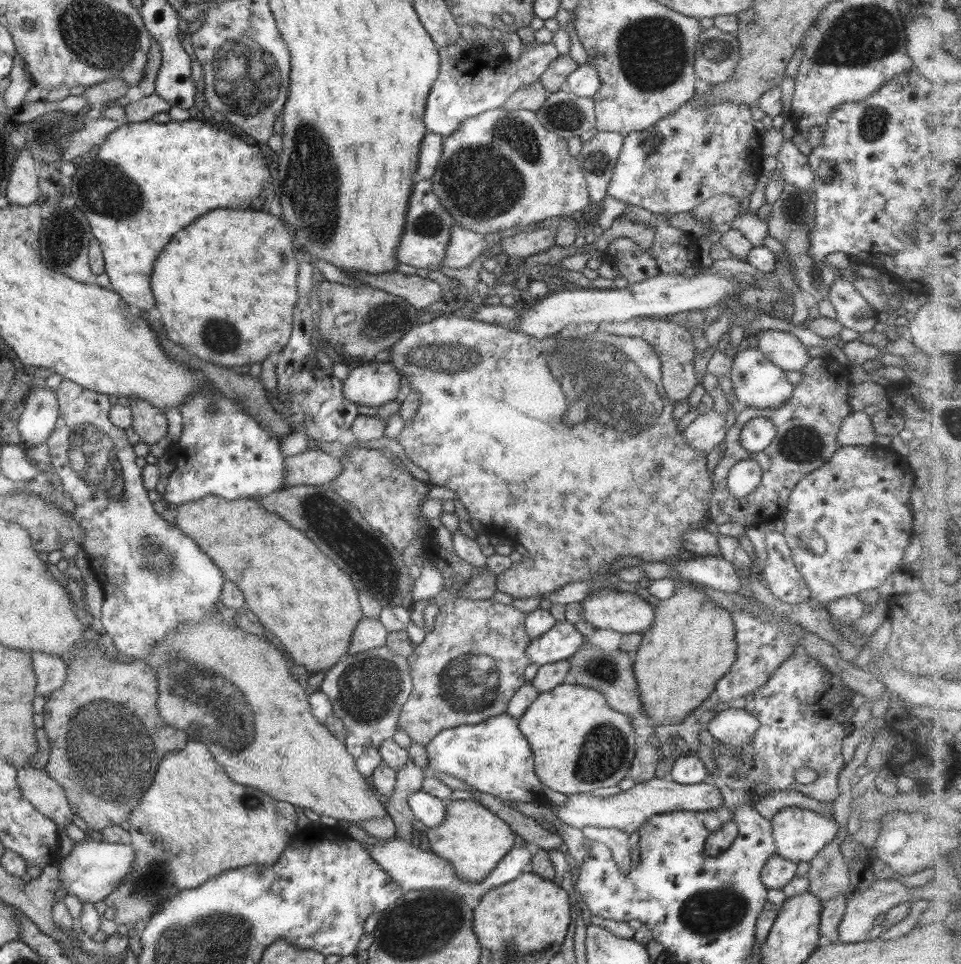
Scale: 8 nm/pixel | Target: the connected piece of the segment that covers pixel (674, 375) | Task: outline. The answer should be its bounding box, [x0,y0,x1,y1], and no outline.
[598,317,698,403]

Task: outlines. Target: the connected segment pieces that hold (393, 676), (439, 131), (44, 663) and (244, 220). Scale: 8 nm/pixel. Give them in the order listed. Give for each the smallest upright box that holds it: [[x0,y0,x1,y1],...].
[[319,646,411,778],[423,43,560,137],[31,652,66,696],[150,210,297,368]]

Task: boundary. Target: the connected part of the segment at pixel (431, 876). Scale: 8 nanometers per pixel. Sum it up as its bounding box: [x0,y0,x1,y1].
[362,838,457,892]

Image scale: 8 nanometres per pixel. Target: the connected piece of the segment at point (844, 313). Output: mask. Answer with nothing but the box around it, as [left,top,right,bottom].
[827,276,877,335]

